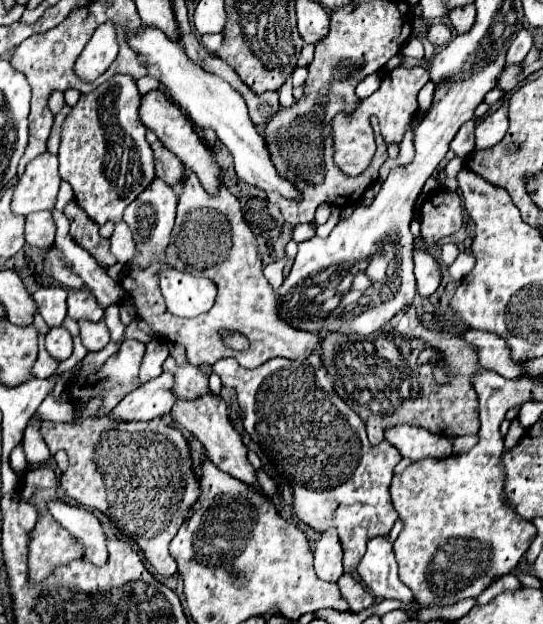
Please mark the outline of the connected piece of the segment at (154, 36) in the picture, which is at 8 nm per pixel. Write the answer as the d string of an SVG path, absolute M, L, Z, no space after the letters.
M142 26L134 34L130 34L130 46L148 64L156 64L160 68L160 82L166 86L170 98L180 108L184 108L188 112L190 120L194 124L198 124L200 128L212 128L216 132L220 142L232 152L236 174L240 180L256 186L264 192L278 192L292 202L300 202L300 198L302 198L300 188L296 184L288 182L288 178L284 178L282 174L278 174L278 170L272 162L272 156L268 154L270 150L268 150L264 138L258 134L256 126L252 124L252 120L248 116L244 98L240 98L240 94L236 90L232 90L232 86L228 86L228 82L224 82L222 78L218 78L214 74L204 72L198 64L194 64L186 56L180 42L170 42L164 36L164 32L156 30L156 28Z

